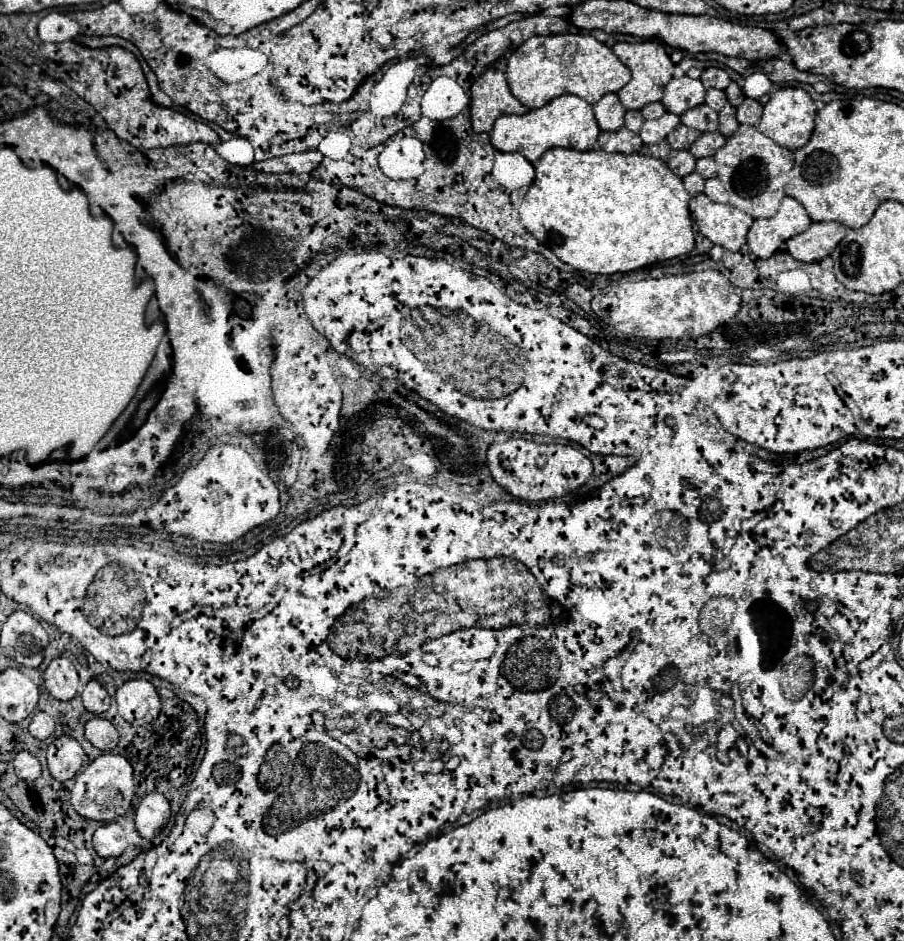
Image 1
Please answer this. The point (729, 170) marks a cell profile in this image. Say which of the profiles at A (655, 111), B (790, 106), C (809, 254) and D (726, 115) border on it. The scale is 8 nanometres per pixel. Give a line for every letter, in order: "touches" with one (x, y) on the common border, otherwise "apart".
A: apart
B: touches (773, 140)
C: apart
D: touches (734, 132)

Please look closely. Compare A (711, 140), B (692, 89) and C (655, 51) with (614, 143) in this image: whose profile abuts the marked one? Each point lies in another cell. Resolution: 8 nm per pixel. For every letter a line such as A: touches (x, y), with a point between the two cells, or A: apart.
A: apart
B: apart
C: apart

